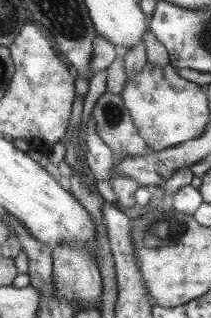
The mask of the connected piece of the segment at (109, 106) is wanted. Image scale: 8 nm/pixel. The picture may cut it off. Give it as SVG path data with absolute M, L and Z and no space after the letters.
M102 92L91 109L91 119L98 138L113 153L134 156L148 151L148 146L137 135L129 109L122 102L120 94Z

